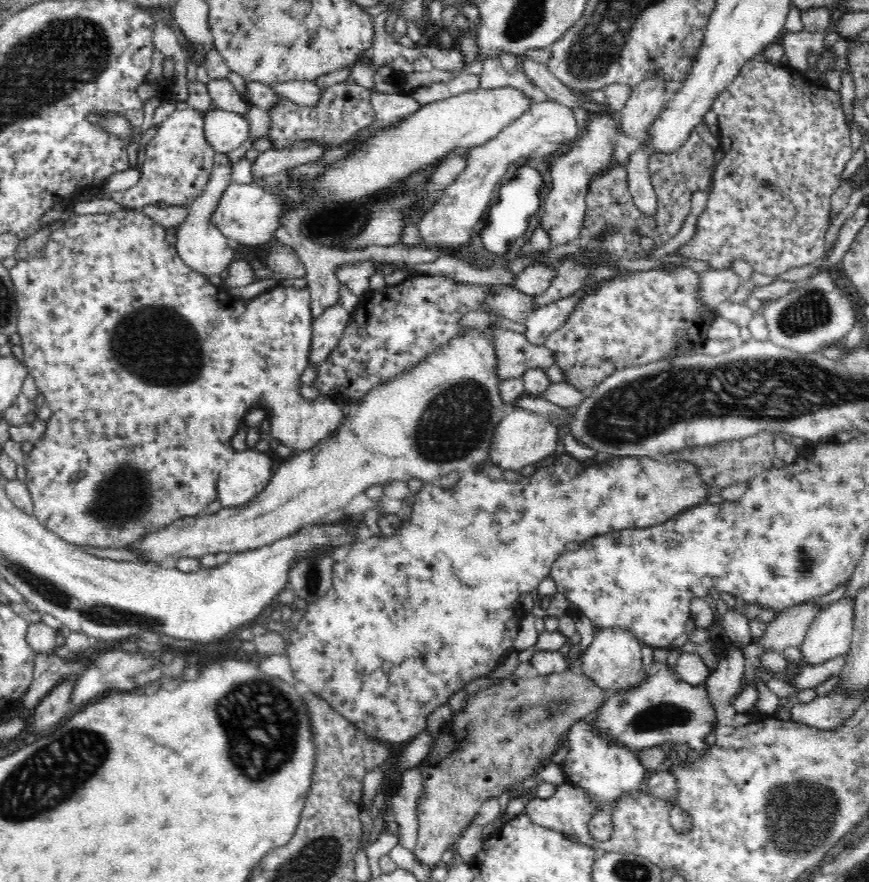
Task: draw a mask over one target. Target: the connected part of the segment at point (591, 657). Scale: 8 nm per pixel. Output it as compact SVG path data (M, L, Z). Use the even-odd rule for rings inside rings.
M601 628L590 647L580 656L583 676L592 680L596 688L611 696L618 692L628 692L646 681L646 667L642 664L642 642L636 640L632 632L624 629Z

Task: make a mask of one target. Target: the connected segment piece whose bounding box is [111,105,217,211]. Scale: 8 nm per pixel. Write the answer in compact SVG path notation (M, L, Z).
M181 105L160 124L157 134L147 144L138 184L121 193L111 193L111 199L121 208L137 211L157 202L189 207L204 192L216 155L204 135L204 114Z

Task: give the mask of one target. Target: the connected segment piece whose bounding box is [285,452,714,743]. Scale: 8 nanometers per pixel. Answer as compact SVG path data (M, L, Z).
M567 452L562 454L557 460L555 466L548 466L539 468L533 475L529 477L524 477L521 481L509 482L505 480L494 481L491 480L485 472L482 472L478 465L473 465L468 470L461 474L460 479L453 486L452 489L442 489L440 488L440 496L438 496L439 484L436 483L426 483L423 485L420 492L415 492L412 500L414 501L414 508L412 508L412 515L408 522L403 522L400 525L400 529L392 534L390 537L373 536L369 534L366 536L364 542L360 542L355 546L354 549L348 550L333 563L333 582L328 592L324 594L321 599L316 599L316 602L311 602L308 604L307 609L298 620L294 621L294 631L291 631L286 635L286 656L289 659L290 668L292 669L292 678L294 683L298 684L302 690L307 692L312 692L314 696L318 696L321 700L328 703L329 708L332 708L333 712L340 713L340 716L344 717L344 720L348 721L349 724L356 725L360 732L366 733L370 737L376 737L376 740L383 740L383 742L409 742L410 740L415 740L418 738L419 734L426 728L426 720L428 720L428 714L432 714L436 708L442 706L442 704L448 703L448 698L452 696L453 691L461 690L467 684L470 684L473 680L477 678L485 677L489 675L496 667L499 665L501 660L505 658L512 650L514 650L514 640L518 636L518 630L520 630L520 621L523 617L523 609L520 601L520 594L526 592L533 593L536 592L540 582L542 582L549 575L549 566L553 563L553 560L562 556L566 552L566 545L571 542L576 542L582 544L585 540L592 539L597 535L608 533L610 531L626 530L626 529L647 529L648 527L656 526L672 520L672 518L679 516L680 513L686 512L686 508L695 508L696 504L702 504L705 502L708 494L714 490L707 485L704 479L700 478L699 475L700 462L697 462L695 458L687 459L675 459L673 457L669 459L660 458L612 458L612 459L601 459L595 460L594 462L584 462L580 459L574 459Z

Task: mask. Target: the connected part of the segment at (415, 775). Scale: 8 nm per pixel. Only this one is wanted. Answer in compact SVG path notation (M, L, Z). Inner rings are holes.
M418 767L406 769L401 774L397 792L390 800L391 810L395 813L394 835L398 842L410 852L416 848L418 840L418 800L421 798L424 775Z

